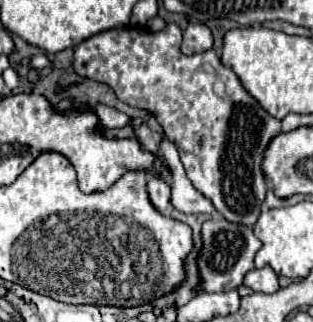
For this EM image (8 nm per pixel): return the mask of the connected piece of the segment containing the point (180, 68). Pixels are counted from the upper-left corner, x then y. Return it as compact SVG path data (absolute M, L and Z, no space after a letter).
M170 23L160 33L148 33L146 29L118 27L98 33L82 41L74 49L74 71L80 77L88 77L100 83L108 83L120 101L134 101L134 107L148 109L162 125L166 137L176 145L186 177L192 185L212 199L216 211L240 225L254 225L262 211L262 201L268 191L268 181L262 173L262 157L266 145L280 133L280 121L274 119L240 83L230 67L224 67L218 53L208 49L196 55L184 55L180 51L182 31L176 23Z

